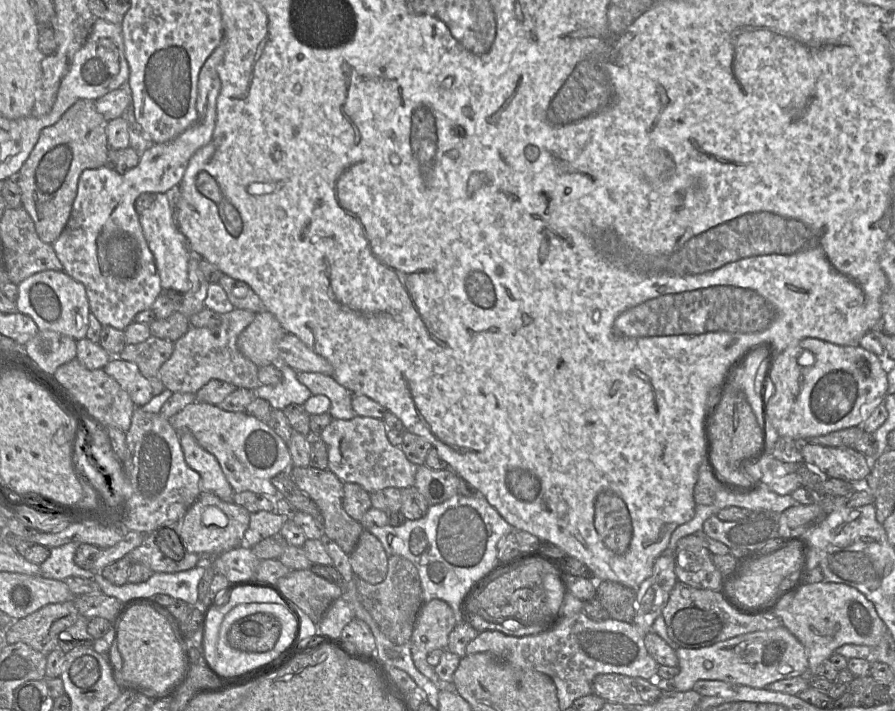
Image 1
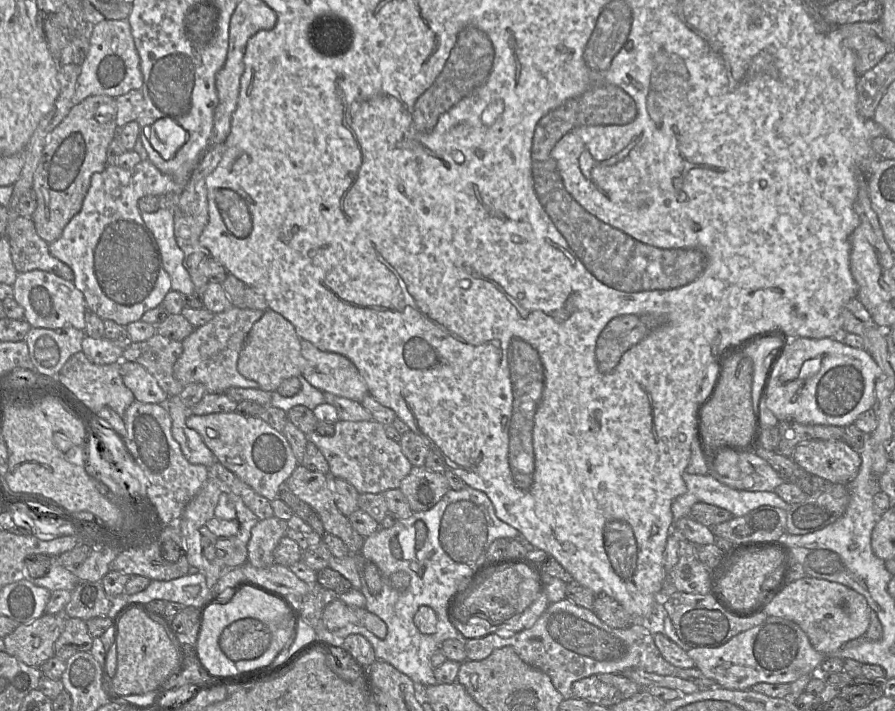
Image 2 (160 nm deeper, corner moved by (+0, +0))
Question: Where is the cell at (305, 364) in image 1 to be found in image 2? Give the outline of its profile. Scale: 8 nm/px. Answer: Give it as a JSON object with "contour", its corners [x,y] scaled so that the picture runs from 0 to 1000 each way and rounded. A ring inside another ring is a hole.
{"contour":[[[336,478],[335,485],[342,506],[337,527],[350,544],[399,565],[410,556],[410,541],[389,504],[359,494],[343,478]]]}

